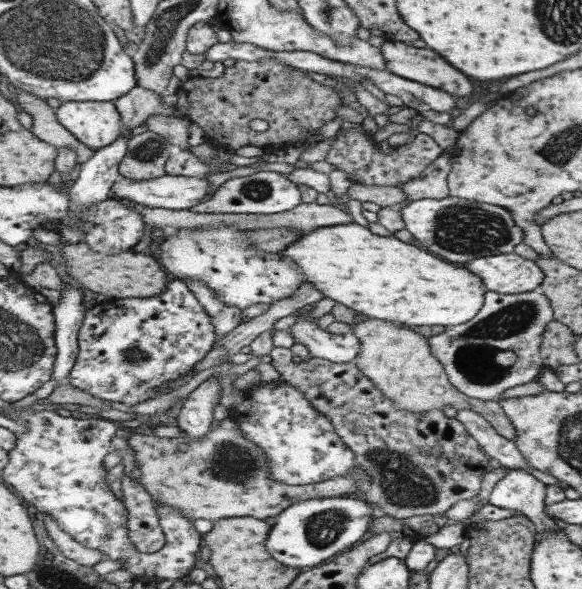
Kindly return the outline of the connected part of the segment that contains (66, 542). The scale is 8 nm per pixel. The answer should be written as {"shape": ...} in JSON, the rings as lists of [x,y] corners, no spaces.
{"shape":[[[47,515],[47,528],[51,532],[53,541],[69,559],[75,560],[86,567],[97,566],[99,562],[108,560],[107,554],[88,548],[81,542],[78,542],[72,534],[61,529],[60,524],[49,515]]]}

